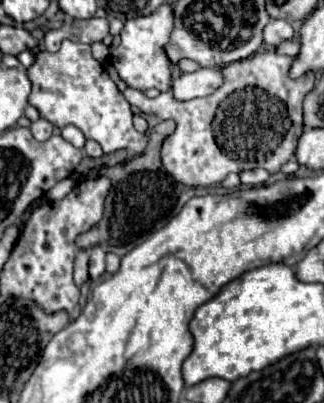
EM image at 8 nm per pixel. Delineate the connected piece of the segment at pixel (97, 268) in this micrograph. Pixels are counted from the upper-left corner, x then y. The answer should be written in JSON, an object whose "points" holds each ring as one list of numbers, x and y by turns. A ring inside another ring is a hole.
{"points":[[93,246,89,250,89,276,91,280,97,280,105,274,105,252,99,246]]}

